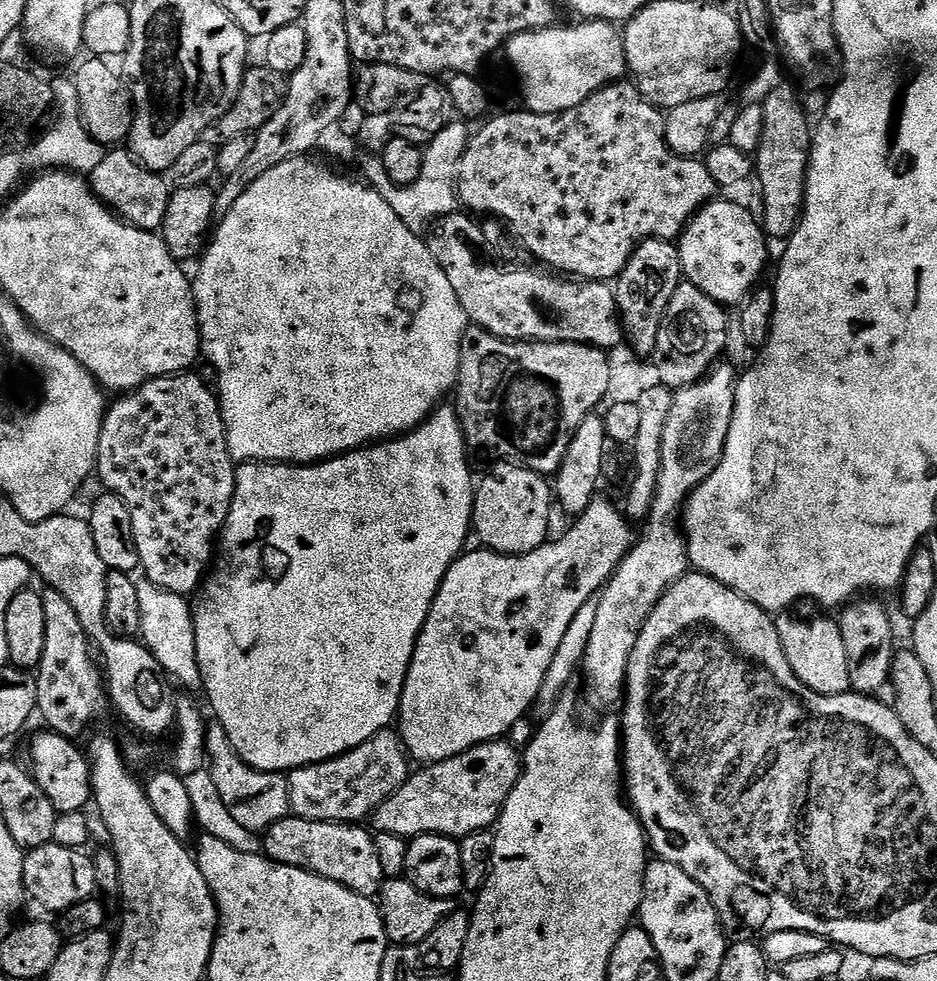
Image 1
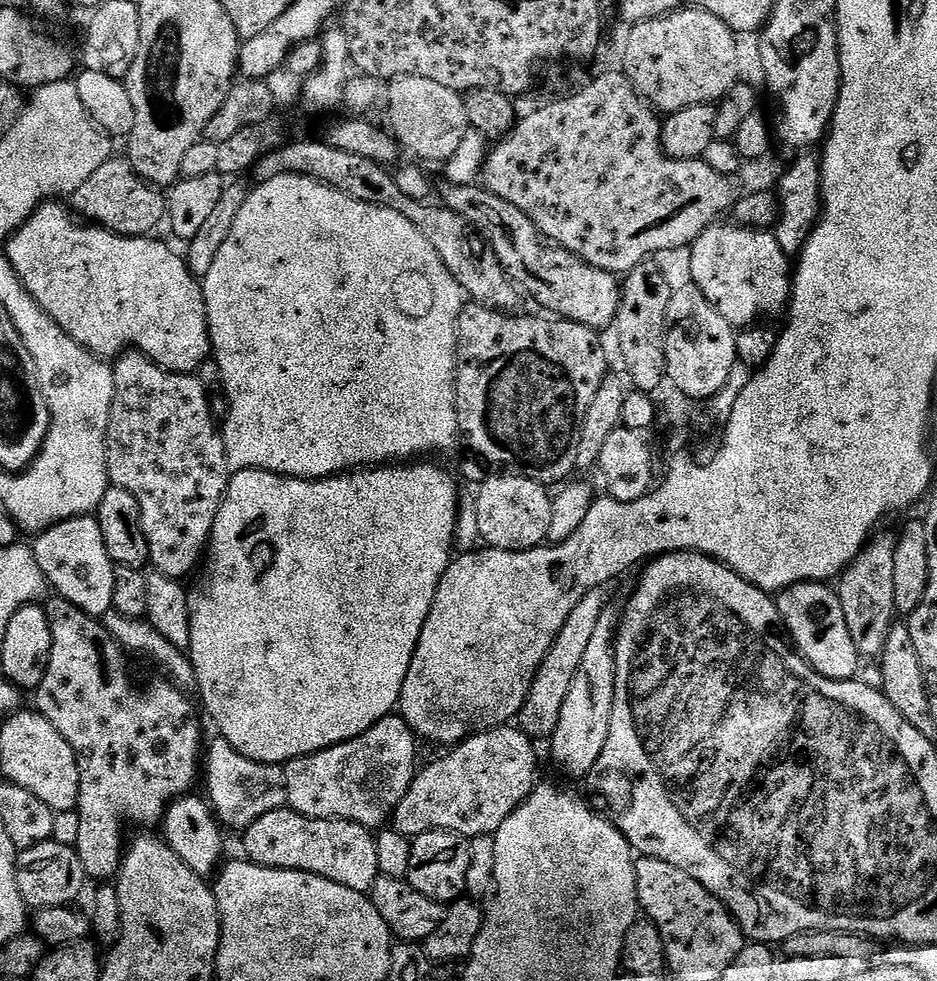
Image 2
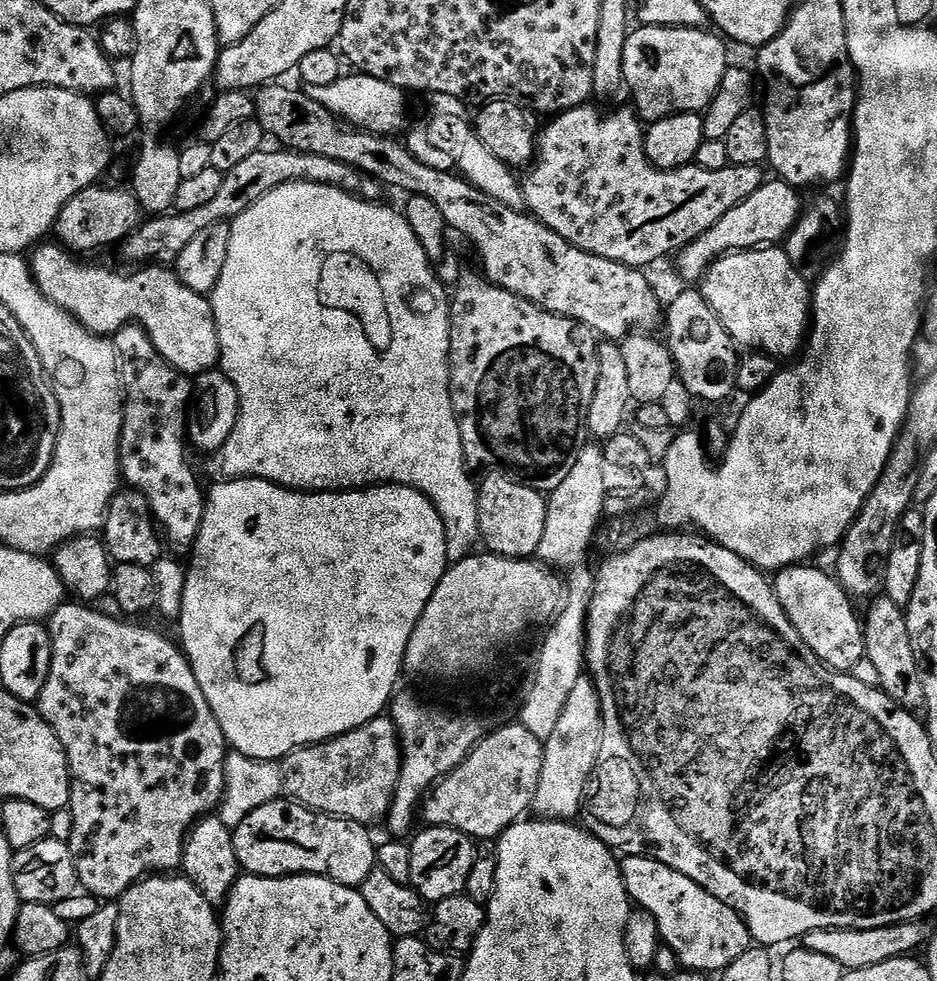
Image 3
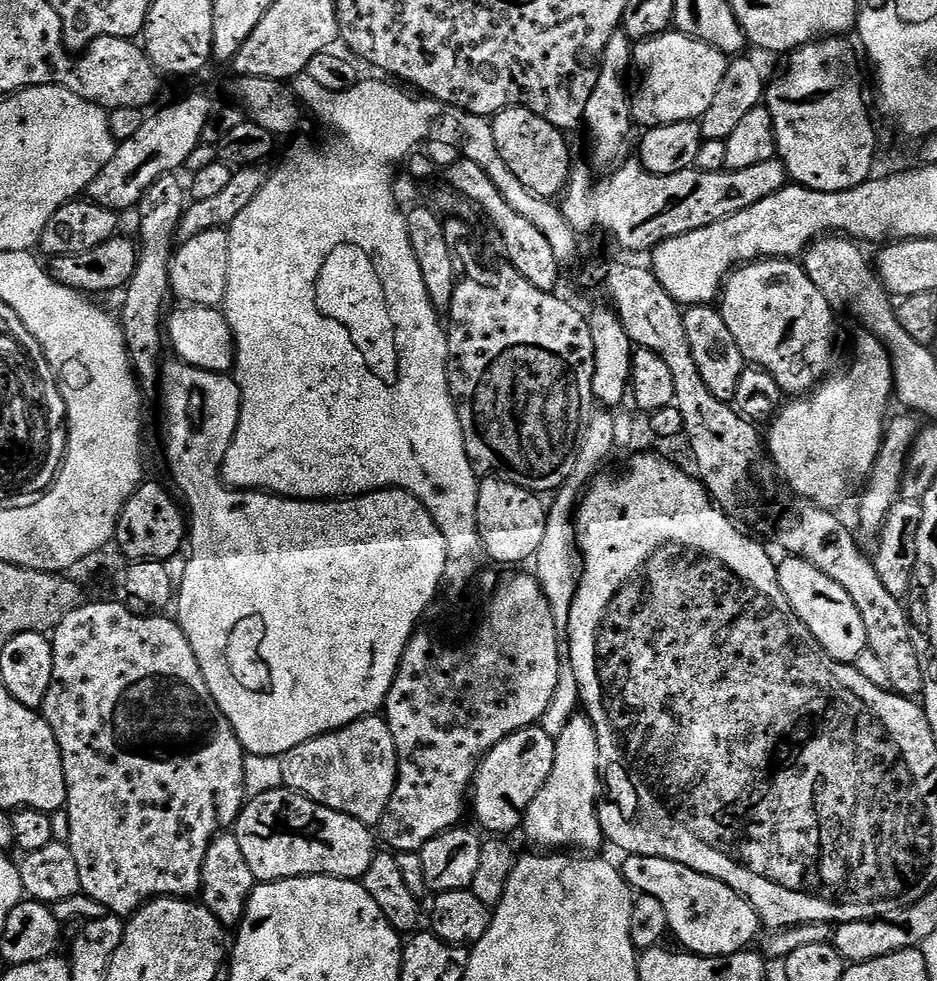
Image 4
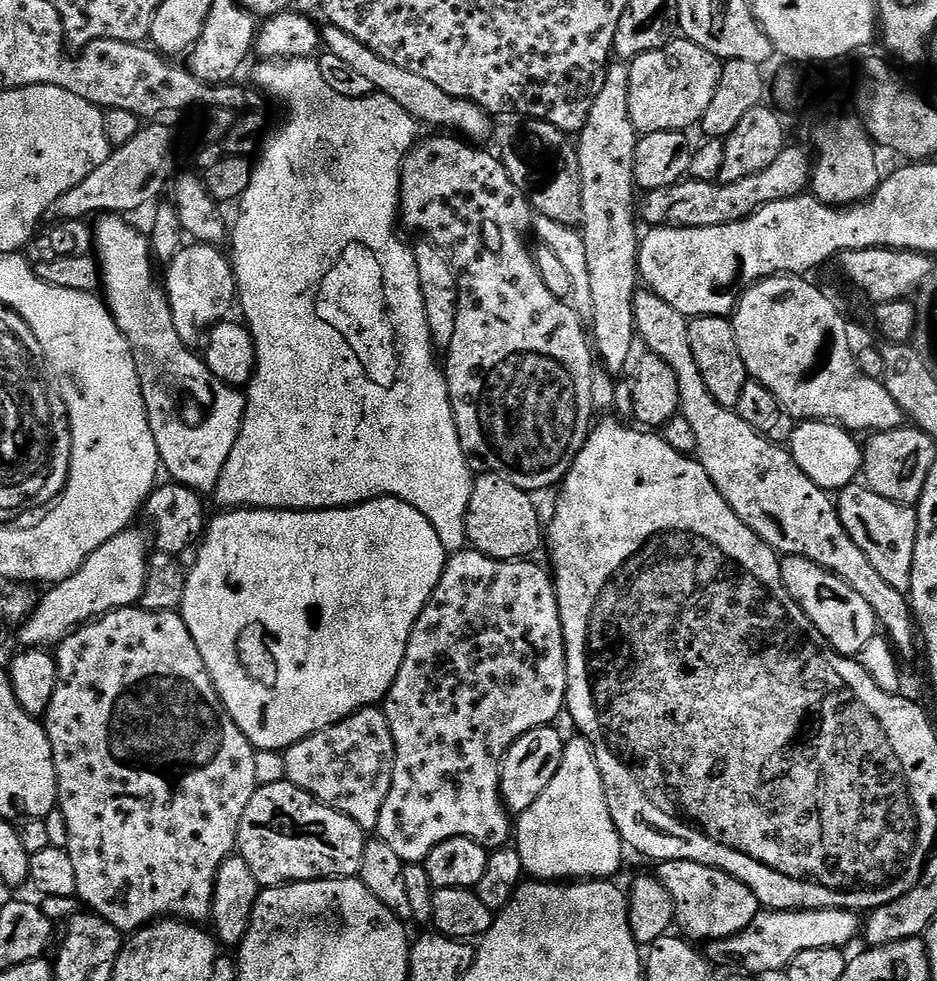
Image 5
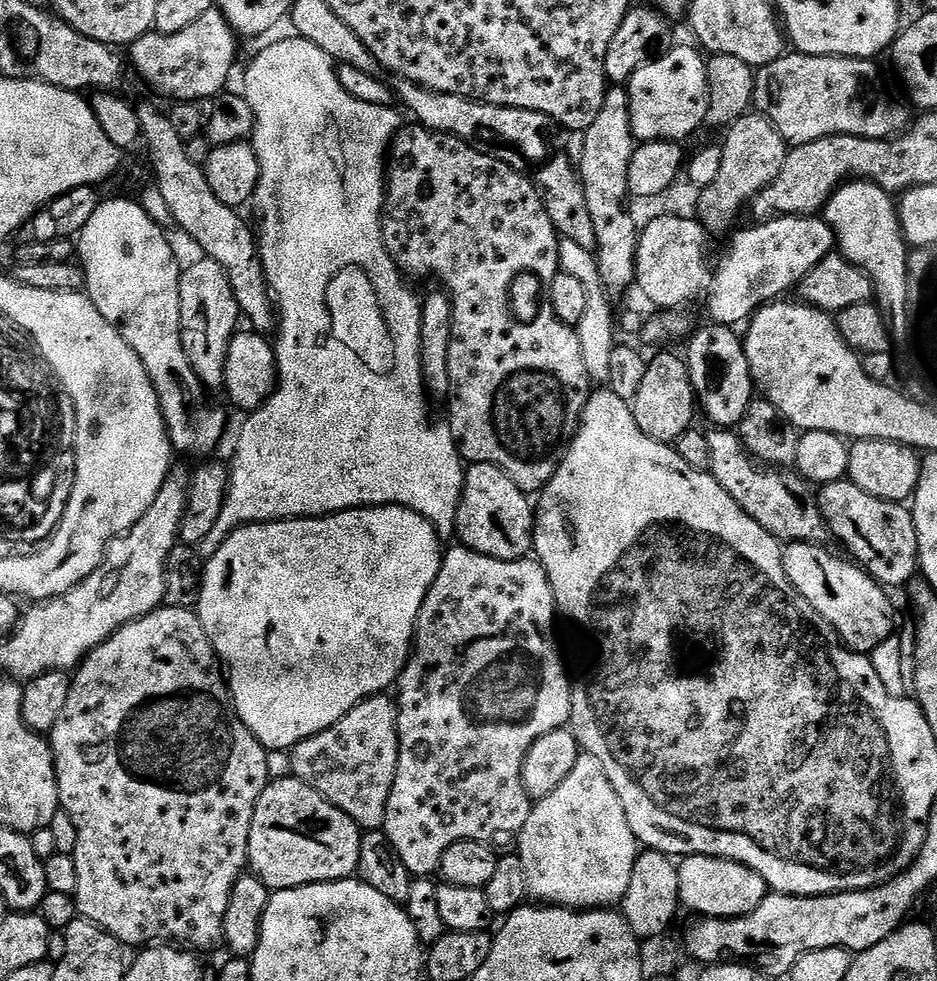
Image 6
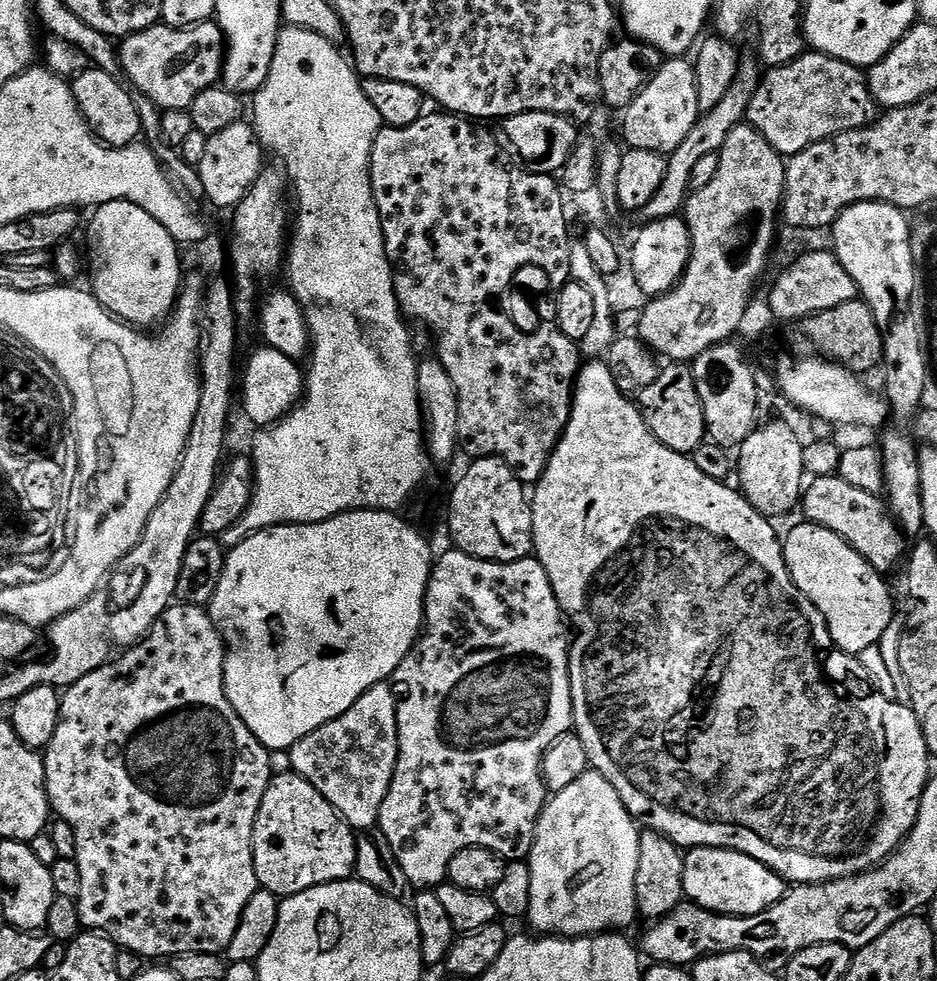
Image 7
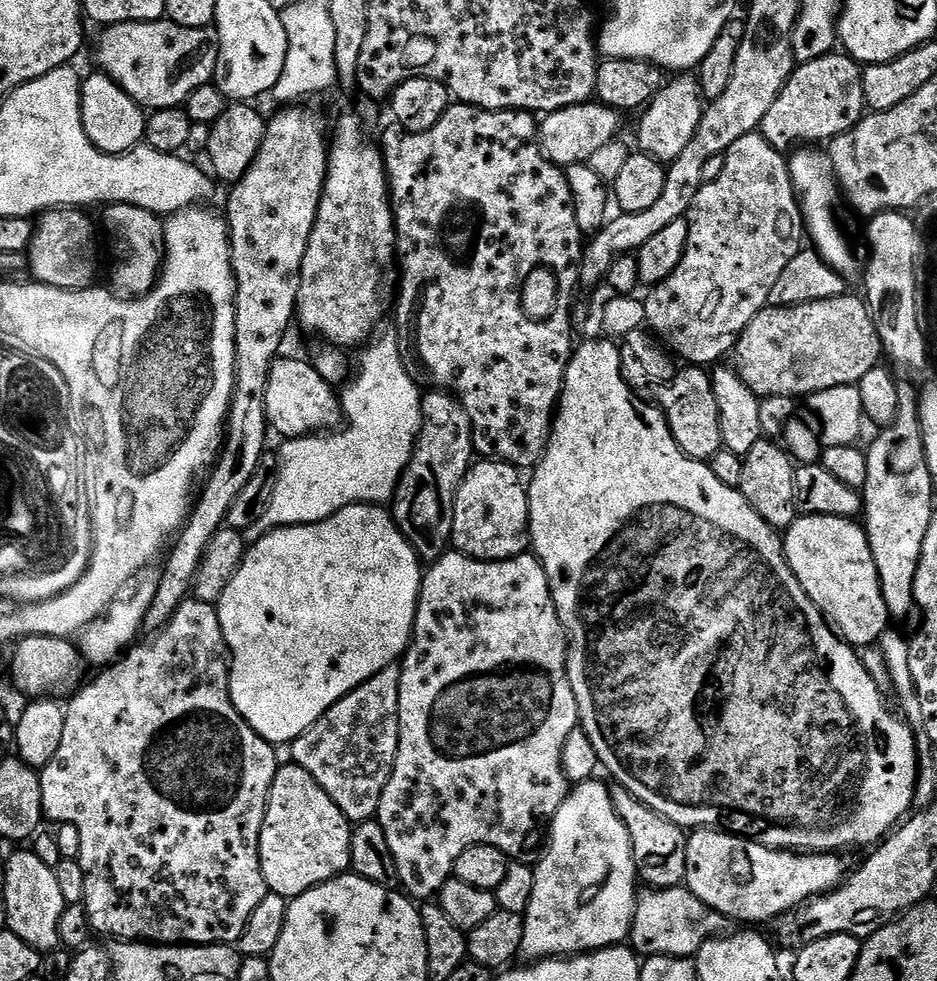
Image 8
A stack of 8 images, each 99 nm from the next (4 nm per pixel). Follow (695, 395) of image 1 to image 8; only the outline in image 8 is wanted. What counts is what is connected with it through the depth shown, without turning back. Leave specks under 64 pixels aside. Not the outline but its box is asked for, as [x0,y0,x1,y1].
[519,778,638,961]

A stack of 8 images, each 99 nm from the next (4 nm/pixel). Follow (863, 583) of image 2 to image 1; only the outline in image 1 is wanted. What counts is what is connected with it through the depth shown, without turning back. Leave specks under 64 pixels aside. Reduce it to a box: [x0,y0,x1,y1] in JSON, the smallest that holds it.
[838,598,898,694]

